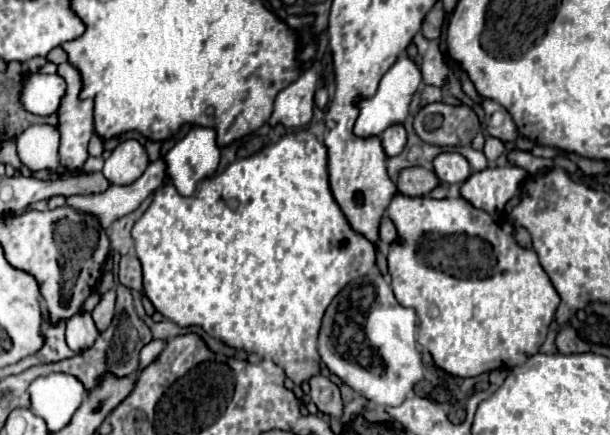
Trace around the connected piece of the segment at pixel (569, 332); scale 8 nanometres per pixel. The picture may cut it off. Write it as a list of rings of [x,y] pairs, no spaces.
[[[564,326],[556,336],[556,346],[560,354],[572,354],[572,352],[588,352],[590,346],[578,338],[576,330],[572,326]]]

